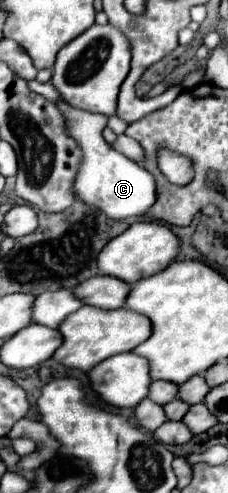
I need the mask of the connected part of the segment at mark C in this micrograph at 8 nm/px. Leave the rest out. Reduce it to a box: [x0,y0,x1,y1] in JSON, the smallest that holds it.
[57,100,157,220]

